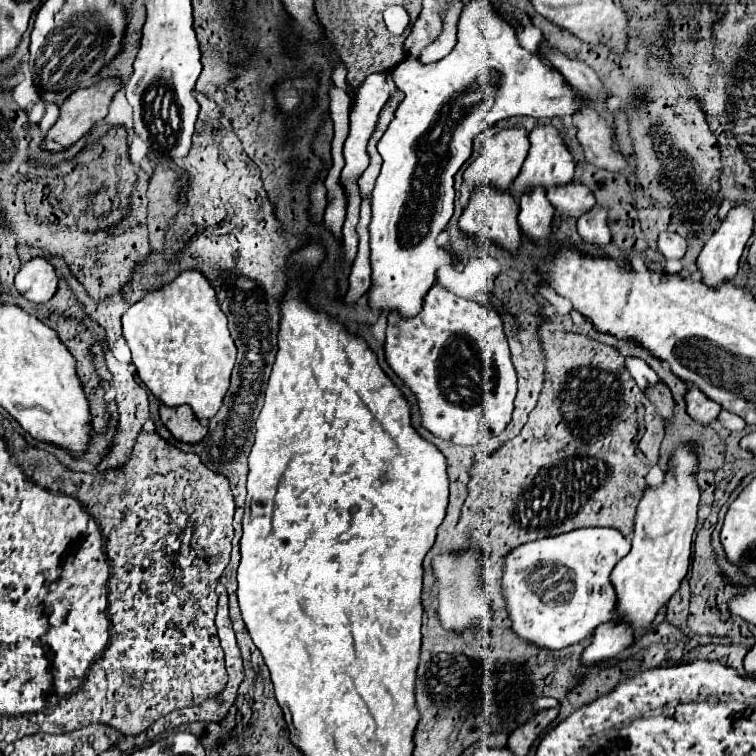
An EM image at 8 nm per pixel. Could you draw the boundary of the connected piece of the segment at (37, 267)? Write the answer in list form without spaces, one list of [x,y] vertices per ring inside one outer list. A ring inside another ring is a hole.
[[[34,258],[20,268],[14,286],[26,300],[34,304],[44,304],[54,296],[58,276],[54,266],[46,258]]]

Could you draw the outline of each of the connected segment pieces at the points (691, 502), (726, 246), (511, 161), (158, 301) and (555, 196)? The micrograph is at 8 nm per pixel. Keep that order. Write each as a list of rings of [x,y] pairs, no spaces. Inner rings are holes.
[[[688,446],[674,450],[666,478],[656,488],[646,488],[638,510],[632,550],[614,566],[610,580],[616,590],[616,616],[632,630],[648,628],[688,574],[690,546],[696,528],[700,490],[694,482],[696,456]]]
[[[740,204],[740,206],[734,206],[728,216],[722,220],[720,228],[708,238],[708,242],[704,244],[698,260],[696,260],[696,266],[698,266],[698,272],[702,274],[702,282],[710,288],[716,288],[716,284],[726,284],[730,282],[736,272],[738,272],[738,262],[740,262],[740,256],[744,252],[744,246],[748,242],[748,238],[752,236],[752,228],[754,228],[754,214],[752,210],[746,206],[746,204]]]
[[[524,128],[502,130],[488,138],[482,146],[476,168],[476,186],[492,184],[496,190],[504,192],[520,174],[522,162],[528,154],[530,142]]]
[[[186,270],[162,290],[144,296],[122,314],[122,332],[142,384],[160,404],[188,404],[204,422],[216,416],[228,394],[236,346],[204,274]]]
[[[572,182],[560,188],[548,188],[546,192],[550,204],[554,206],[560,218],[578,218],[580,214],[592,210],[596,204],[592,192],[580,182]]]

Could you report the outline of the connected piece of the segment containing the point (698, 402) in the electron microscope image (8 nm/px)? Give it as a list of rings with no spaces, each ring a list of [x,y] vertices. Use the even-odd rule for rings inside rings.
[[[690,388],[686,392],[686,404],[688,404],[688,408],[686,408],[688,414],[700,424],[712,424],[714,420],[718,420],[718,414],[722,412],[722,406],[718,402],[710,400],[698,388]]]

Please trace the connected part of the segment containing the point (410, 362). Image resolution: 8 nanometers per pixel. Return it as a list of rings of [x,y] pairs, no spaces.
[[[436,284],[416,318],[388,318],[384,352],[390,368],[416,394],[422,426],[434,436],[472,446],[488,442],[510,424],[518,378],[494,308],[464,300]]]

